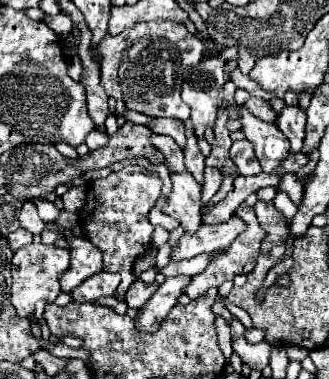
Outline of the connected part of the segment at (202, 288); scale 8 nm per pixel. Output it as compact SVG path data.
M241 204L239 210L235 210L233 216L241 218L241 220L247 224L247 228L231 242L231 246L229 246L223 254L215 254L215 256L211 258L211 262L207 264L207 268L205 268L201 274L193 276L191 282L189 282L189 286L183 288L183 294L187 294L191 300L197 298L197 296L201 296L201 294L205 294L211 286L221 286L225 280L233 280L237 274L249 274L249 272L255 268L257 256L259 256L259 250L261 250L261 242L263 242L263 238L265 238L263 228L259 226L259 222L257 222L257 218L255 218L255 210L249 208L247 204Z

